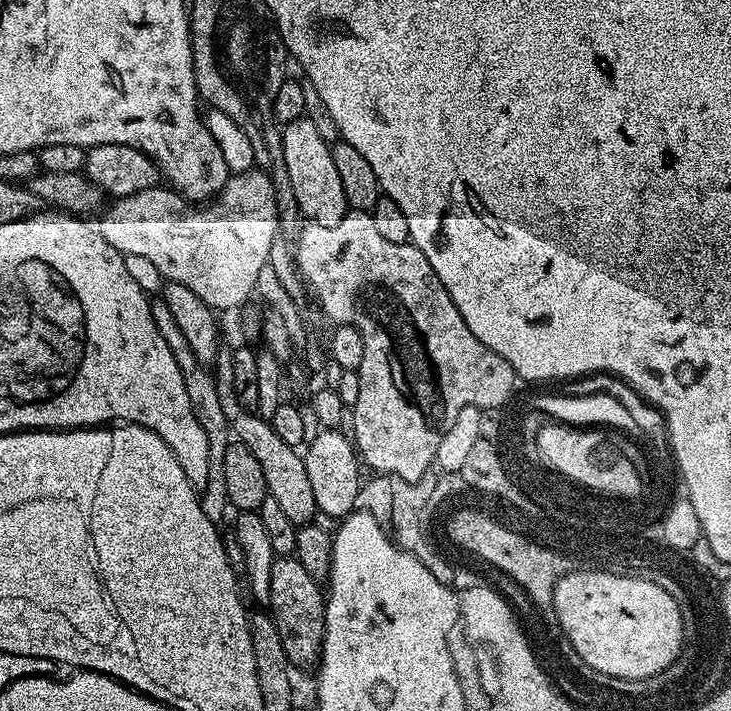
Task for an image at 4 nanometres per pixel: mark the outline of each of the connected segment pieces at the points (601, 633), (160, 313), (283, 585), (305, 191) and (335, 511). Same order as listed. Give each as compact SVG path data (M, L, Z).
M581 574L568 576L560 588L553 588L553 604L564 637L586 665L618 679L649 679L664 672L681 653L683 622L678 605L662 587L638 580L616 580L616 576Z
M153 299L151 306L154 322L158 326L162 338L166 338L166 346L170 346L170 350L184 375L186 394L190 394L190 406L194 406L194 418L198 418L202 430L206 430L206 438L210 442L210 478L206 478L206 486L199 493L199 497L206 518L220 522L223 521L223 516L230 512L228 495L226 494L226 473L222 470L224 455L230 443L230 425L226 414L222 414L221 403L218 402L213 373L208 370L203 372L200 369L202 367L200 357L192 349L192 344L186 338L186 334L182 334L182 330L178 330L178 322L174 322L174 317L170 315L170 310L165 306L163 299Z
M295 555L277 556L270 570L270 598L267 607L274 626L278 626L278 634L282 638L282 646L286 650L289 665L315 665L320 658L324 645L324 602L326 596L322 591L321 581L316 580L298 562Z
M307 118L283 125L282 154L286 158L286 174L290 174L290 186L294 186L294 198L300 207L301 217L318 226L334 226L342 222L350 209L346 194L342 194L342 182L338 179L329 141L318 134L318 126Z
M324 428L313 435L303 449L306 475L310 477L310 486L314 490L316 511L321 517L336 516L343 518L355 509L355 498L358 497L362 475L362 461L356 451L356 445L347 435L336 428Z

